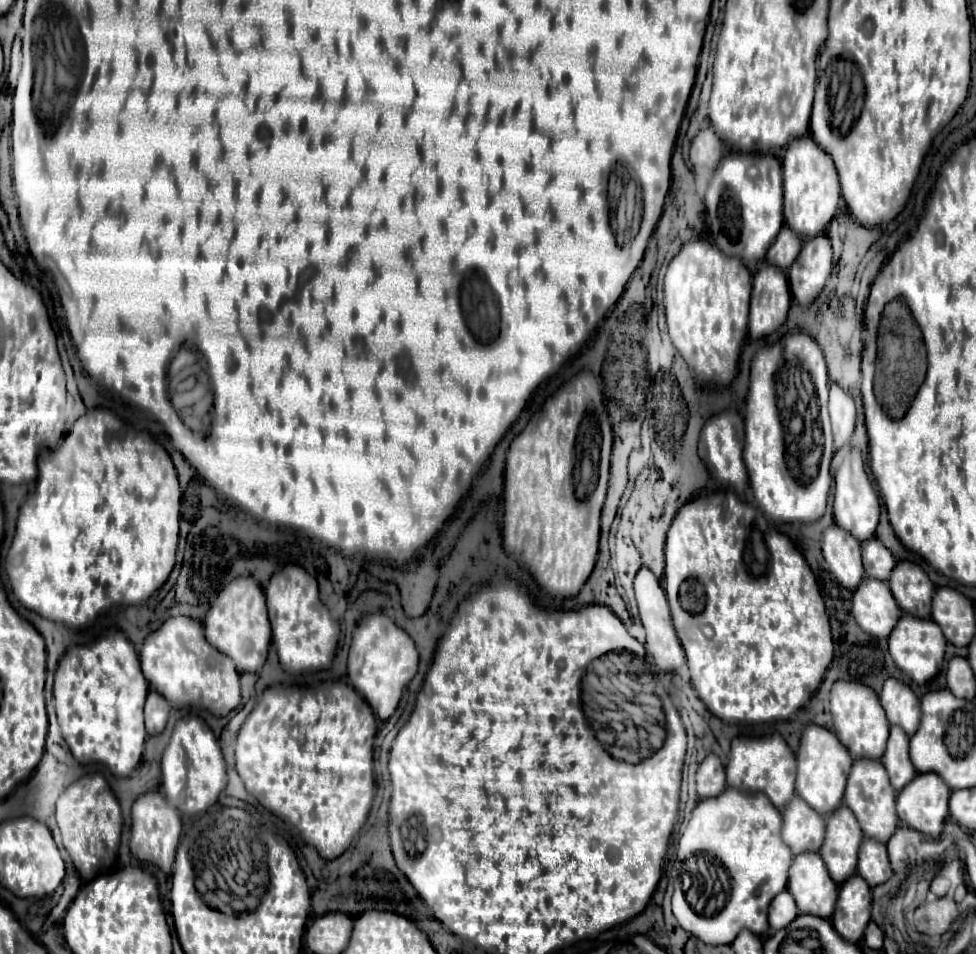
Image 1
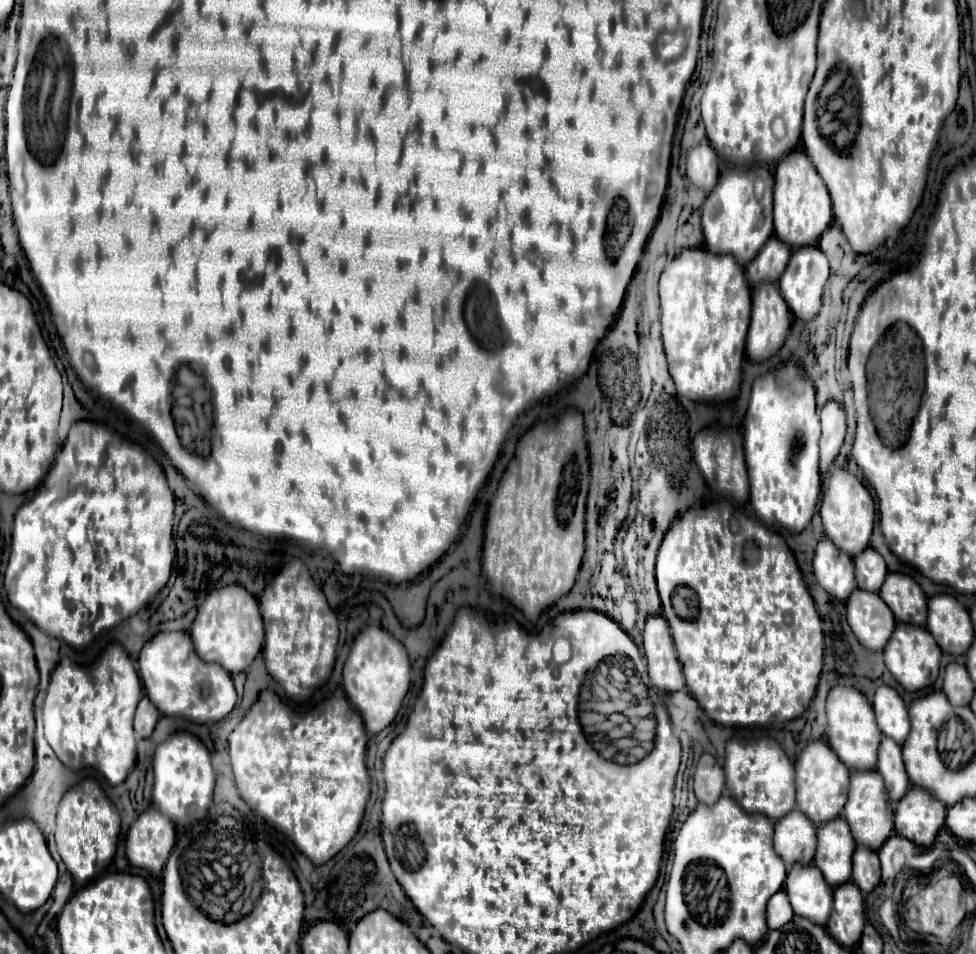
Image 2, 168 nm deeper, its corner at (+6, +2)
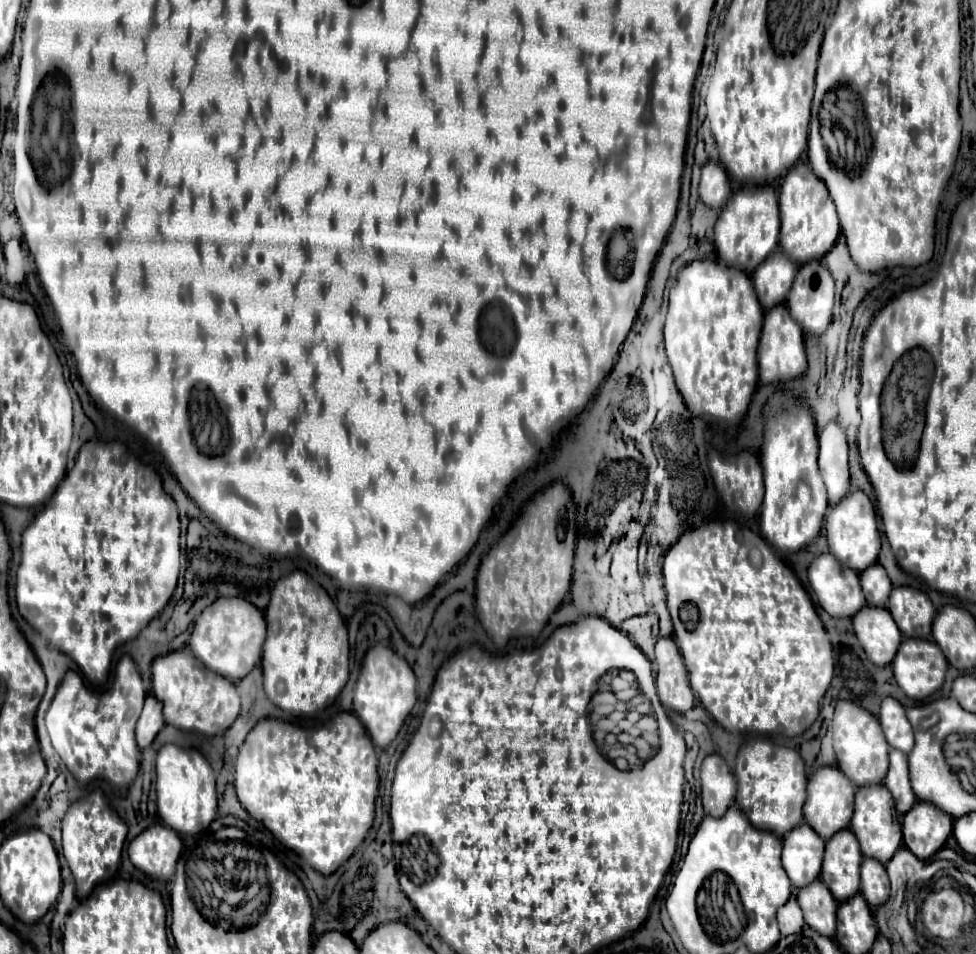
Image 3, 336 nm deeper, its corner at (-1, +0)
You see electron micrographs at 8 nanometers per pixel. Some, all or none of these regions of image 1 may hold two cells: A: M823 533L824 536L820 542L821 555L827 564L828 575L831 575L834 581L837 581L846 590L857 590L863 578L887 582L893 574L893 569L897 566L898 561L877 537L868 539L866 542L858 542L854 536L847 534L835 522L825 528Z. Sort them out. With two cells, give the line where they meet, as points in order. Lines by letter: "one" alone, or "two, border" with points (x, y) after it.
A: two, border (861, 542), (860, 560), (865, 577)

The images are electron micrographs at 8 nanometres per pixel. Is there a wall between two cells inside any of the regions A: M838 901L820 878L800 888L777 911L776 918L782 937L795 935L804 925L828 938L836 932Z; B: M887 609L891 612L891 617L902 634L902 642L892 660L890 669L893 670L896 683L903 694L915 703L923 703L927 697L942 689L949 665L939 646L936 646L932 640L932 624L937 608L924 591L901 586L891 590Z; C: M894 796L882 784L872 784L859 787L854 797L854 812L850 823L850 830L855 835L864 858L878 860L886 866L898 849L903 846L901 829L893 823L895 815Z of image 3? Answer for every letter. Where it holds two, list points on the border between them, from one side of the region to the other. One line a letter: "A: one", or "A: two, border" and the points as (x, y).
A: two, border (795, 893), (796, 902), (806, 924)
B: two, border (902, 638), (917, 638), (931, 640)
C: one

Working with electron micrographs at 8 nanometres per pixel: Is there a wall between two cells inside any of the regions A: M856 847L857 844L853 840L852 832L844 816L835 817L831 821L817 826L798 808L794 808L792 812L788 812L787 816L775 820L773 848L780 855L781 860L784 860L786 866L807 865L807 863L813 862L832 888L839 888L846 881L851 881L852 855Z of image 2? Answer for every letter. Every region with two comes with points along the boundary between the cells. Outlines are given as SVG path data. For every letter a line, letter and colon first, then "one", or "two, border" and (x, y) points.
A: two, border (817, 826), (816, 844), (813, 861)

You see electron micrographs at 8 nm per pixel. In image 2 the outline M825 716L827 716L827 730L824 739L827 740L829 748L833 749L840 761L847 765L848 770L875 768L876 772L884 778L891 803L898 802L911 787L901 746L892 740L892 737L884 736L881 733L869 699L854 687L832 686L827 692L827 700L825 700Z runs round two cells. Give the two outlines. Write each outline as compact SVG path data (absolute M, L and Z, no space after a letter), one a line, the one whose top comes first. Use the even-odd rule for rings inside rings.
M845 685L832 686L825 700L827 730L825 740L848 770L869 770L876 768L881 733L873 712L873 706L862 692Z
M885 736L880 741L875 769L884 778L891 803L898 802L911 787L901 746L892 737Z

